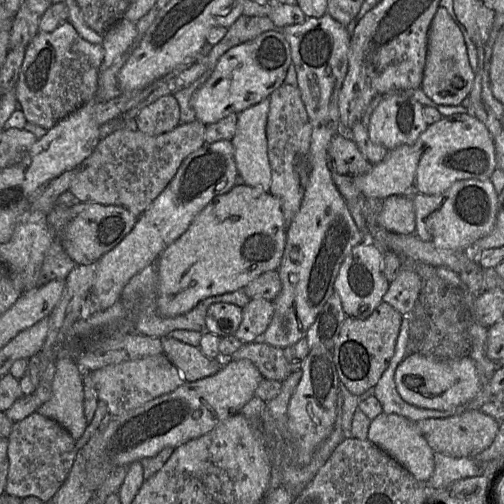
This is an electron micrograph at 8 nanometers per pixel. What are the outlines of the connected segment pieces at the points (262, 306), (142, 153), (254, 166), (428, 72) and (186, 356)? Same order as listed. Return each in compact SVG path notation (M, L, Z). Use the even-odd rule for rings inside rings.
M250 298L242 308L242 320L234 333L243 343L260 340L274 313L273 301L264 298Z
M197 119L190 123L179 124L173 130L156 136L124 126L103 137L91 155L73 169L74 176L68 190L80 202L121 206L139 218L168 185L182 161L205 145L205 130L206 125Z
M266 98L258 104L238 114L237 129L231 142L238 175L245 185L262 189L270 193L271 167L268 160L266 125L270 108L270 100Z
M439 6L428 32L426 63L421 88L435 103L456 106L469 96L475 76L476 74L469 63L462 33L447 9Z
M165 335L160 338L163 353L180 370L186 382L193 382L217 373L224 360L211 359L201 349Z

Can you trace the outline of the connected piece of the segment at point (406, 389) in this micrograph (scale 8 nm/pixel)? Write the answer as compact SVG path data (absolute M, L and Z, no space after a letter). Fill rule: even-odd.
M412 353L398 365L395 385L400 397L408 404L444 411L473 399L479 392L480 379L476 363L470 356L447 360Z

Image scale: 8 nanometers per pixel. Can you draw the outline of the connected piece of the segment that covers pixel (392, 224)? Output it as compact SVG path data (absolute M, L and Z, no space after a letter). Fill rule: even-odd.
M390 195L383 200L378 224L388 231L415 233L415 211L411 196Z

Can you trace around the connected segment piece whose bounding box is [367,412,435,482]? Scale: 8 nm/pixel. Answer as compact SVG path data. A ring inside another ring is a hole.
M383 412L371 421L367 439L394 458L418 480L427 482L432 476L435 452L415 422L394 413Z

